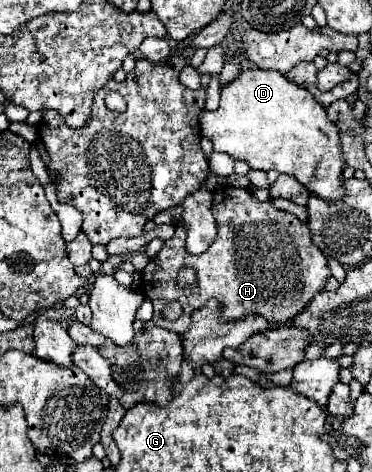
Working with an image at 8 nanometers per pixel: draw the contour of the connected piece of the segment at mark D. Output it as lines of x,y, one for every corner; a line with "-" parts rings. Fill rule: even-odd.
274,70
242,72
222,88
220,108
216,112
204,110
198,122
216,152
224,152
234,160
246,160
252,170
276,170
294,176
324,200
344,196
342,170
346,162
340,148
340,128
326,116
326,108
306,88
294,86
286,76

